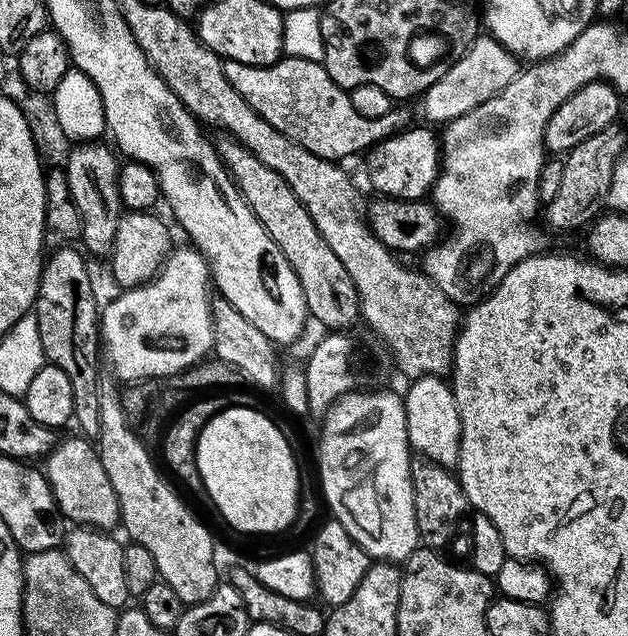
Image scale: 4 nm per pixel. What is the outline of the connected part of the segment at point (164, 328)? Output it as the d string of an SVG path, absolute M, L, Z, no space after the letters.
M187 247L187 249L175 248L173 252L167 256L163 266L158 270L154 278L148 282L137 285L135 289L127 289L119 292L118 298L115 301L105 302L104 308L100 313L100 341L104 346L104 357L110 360L110 365L113 376L122 383L138 383L143 379L159 379L158 377L166 377L166 379L173 378L174 374L181 373L190 365L197 365L199 361L203 360L213 350L214 341L214 325L213 315L211 313L212 294L210 295L210 289L212 293L212 278L210 276L210 266L206 264L205 257L193 247Z

